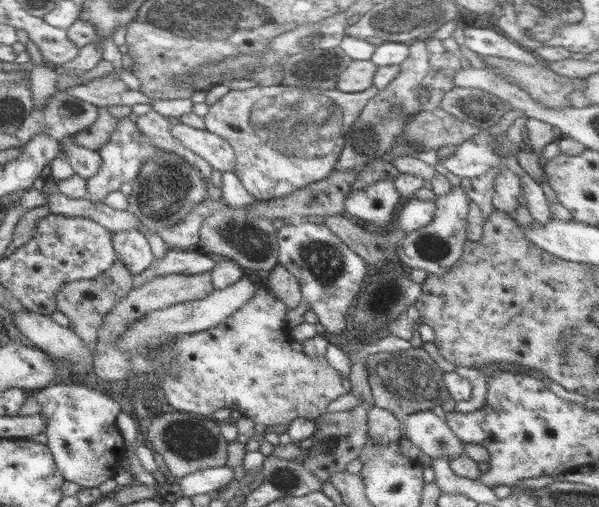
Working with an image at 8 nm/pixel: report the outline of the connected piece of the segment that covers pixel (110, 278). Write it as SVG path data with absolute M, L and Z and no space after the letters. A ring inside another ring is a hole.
M115 257L111 267L104 270L100 277L63 285L54 296L56 311L67 317L69 329L83 340L86 346L94 345L97 329L106 314L132 289L132 274L127 271L123 261Z

